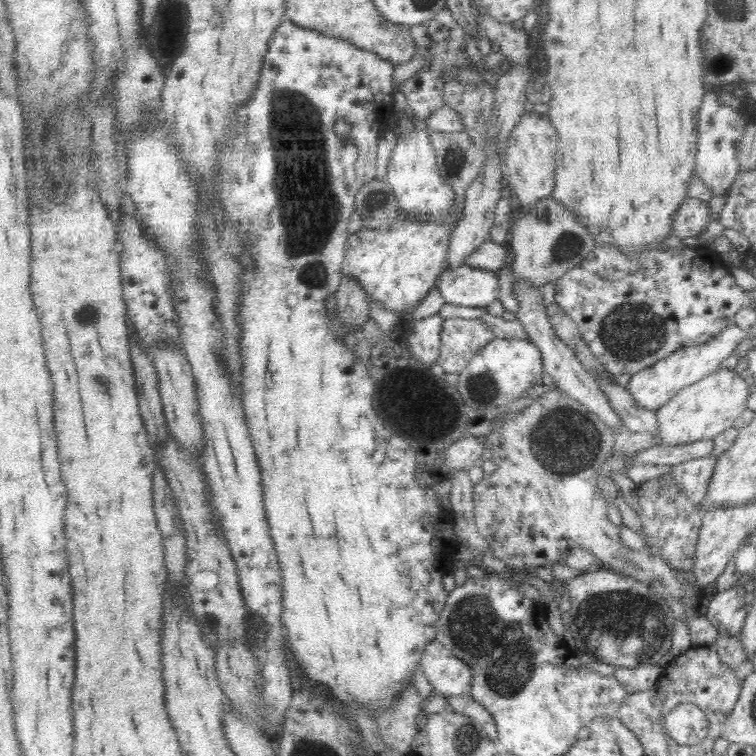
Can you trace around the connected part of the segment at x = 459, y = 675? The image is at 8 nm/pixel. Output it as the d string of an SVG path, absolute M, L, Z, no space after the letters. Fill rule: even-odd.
M440 642L426 646L419 666L438 698L471 696L473 670L452 655Z

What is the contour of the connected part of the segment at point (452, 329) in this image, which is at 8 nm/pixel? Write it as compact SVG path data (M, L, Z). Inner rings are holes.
M446 319L441 332L438 365L446 374L459 374L474 359L481 348L497 336L480 319Z

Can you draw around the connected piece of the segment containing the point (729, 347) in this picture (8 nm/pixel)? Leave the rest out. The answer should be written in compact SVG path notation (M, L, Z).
M734 324L728 328L724 328L714 338L710 338L708 342L697 345L685 345L684 348L672 352L666 359L660 360L657 364L649 366L645 370L634 374L624 381L629 394L638 402L642 408L658 411L665 406L682 391L682 388L692 386L699 382L702 378L713 374L721 369L721 365L729 356L735 354L735 350L740 346L744 339L748 338L750 332L742 330L738 325Z

